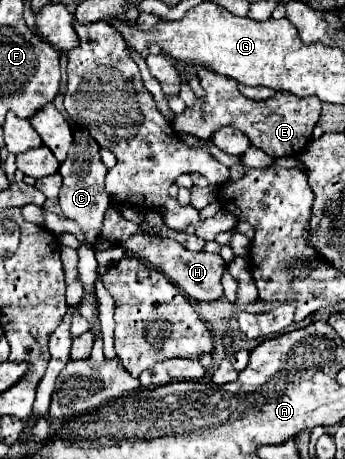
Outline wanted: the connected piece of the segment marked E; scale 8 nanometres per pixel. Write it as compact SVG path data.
M209 70L199 72L199 84L205 90L205 96L197 98L197 102L191 108L187 106L181 114L175 114L173 128L179 134L211 138L211 134L217 128L233 126L233 128L241 130L245 136L249 136L251 144L261 148L271 158L301 154L301 150L311 140L311 132L321 114L321 100L317 100L317 96L297 98L293 94L281 92L273 98L267 98L265 102L249 100L237 90L237 82L223 78L217 72L209 72Z

